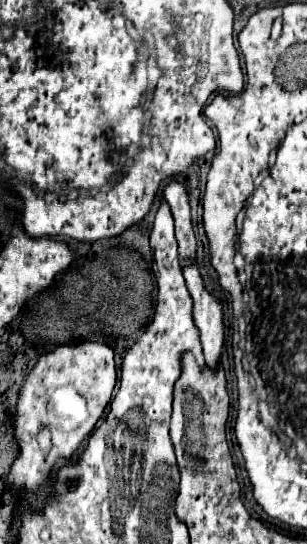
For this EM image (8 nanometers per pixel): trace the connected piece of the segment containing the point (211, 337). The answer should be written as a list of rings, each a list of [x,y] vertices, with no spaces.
[[[197,264],[187,266],[185,272],[185,282],[189,296],[193,300],[193,322],[199,330],[201,336],[201,348],[205,354],[205,362],[211,370],[217,368],[217,362],[221,358],[221,346],[223,346],[223,314],[221,314],[221,302],[211,296],[203,288],[203,278],[199,274]]]

